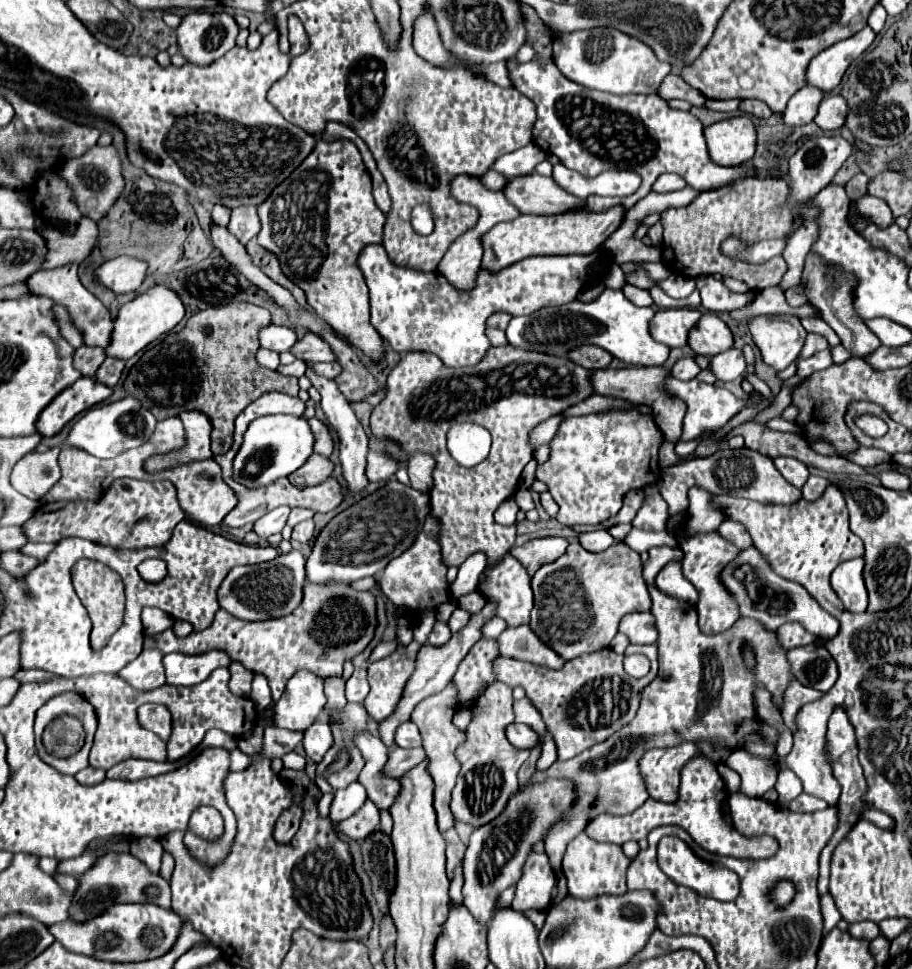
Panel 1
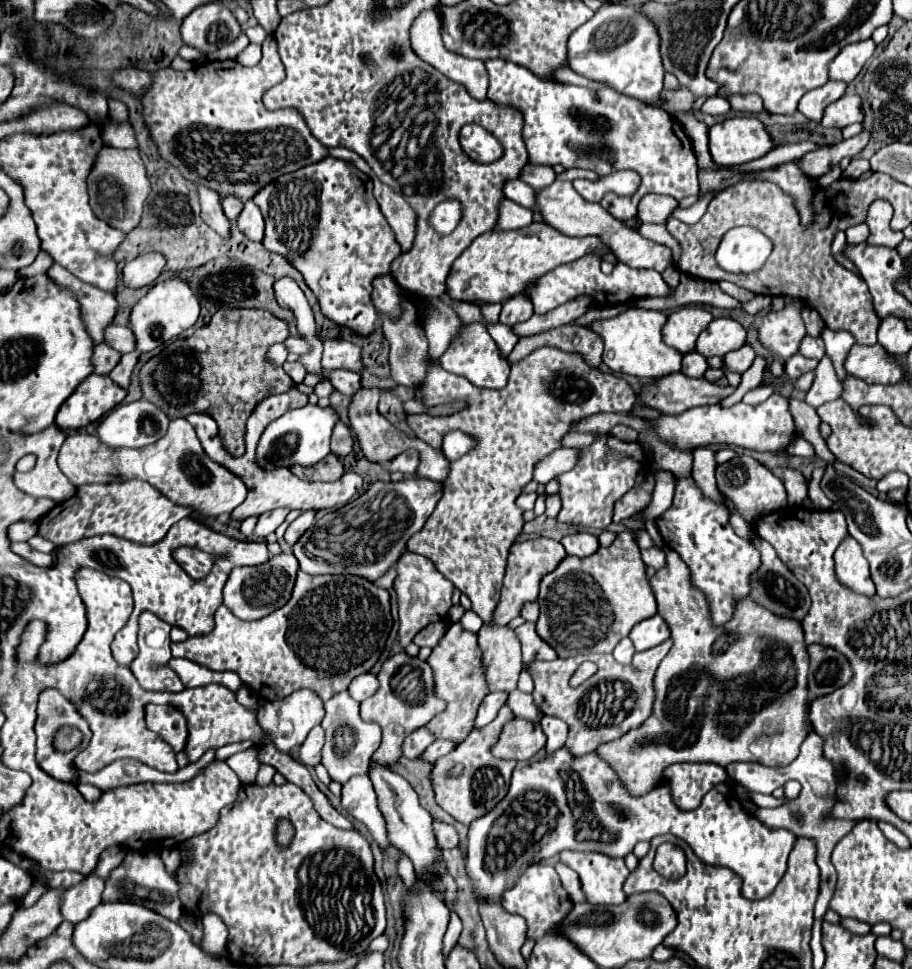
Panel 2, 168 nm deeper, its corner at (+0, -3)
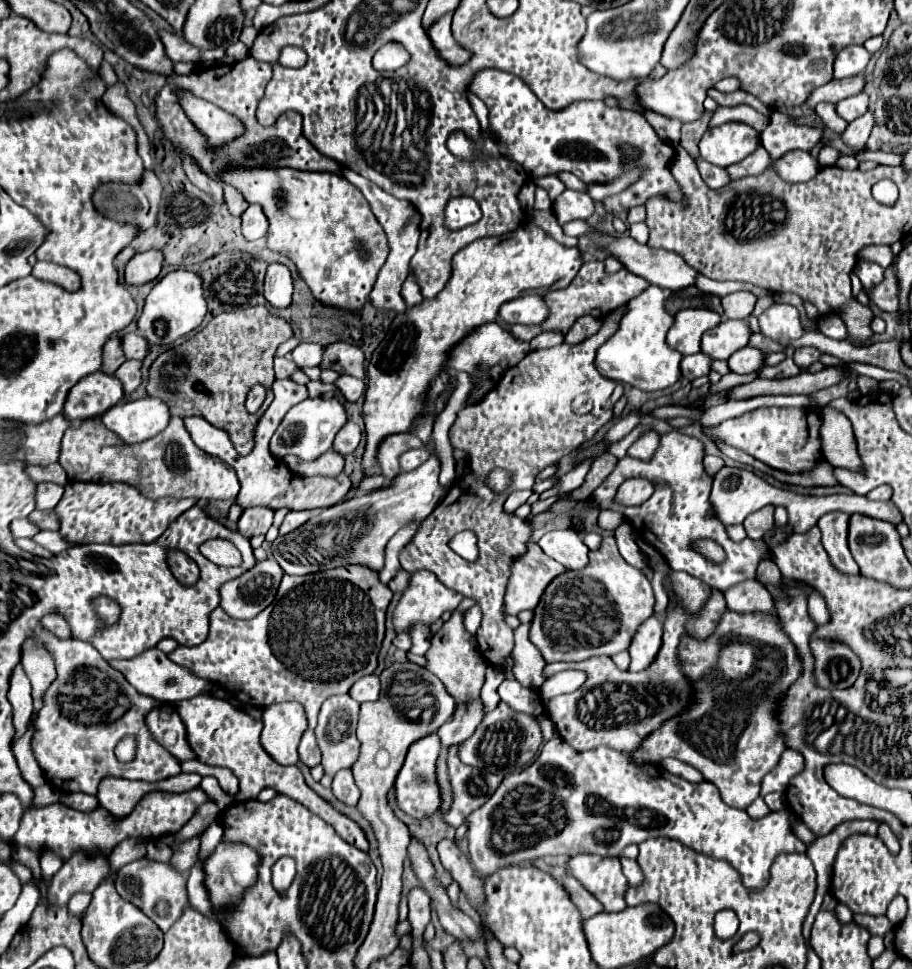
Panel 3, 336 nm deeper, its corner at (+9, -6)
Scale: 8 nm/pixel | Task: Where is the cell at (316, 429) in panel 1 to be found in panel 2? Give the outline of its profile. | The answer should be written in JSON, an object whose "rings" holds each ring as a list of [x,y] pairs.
{"rings":[[[337,423],[337,427],[333,429],[333,437],[331,437],[331,451],[335,455],[349,455],[353,451],[355,445],[355,437],[351,433],[351,429],[345,423]]]}

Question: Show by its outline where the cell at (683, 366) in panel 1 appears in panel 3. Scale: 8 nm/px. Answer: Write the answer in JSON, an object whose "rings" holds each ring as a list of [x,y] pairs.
{"rings":[[[702,352],[698,354],[690,354],[690,356],[684,356],[682,358],[682,364],[680,364],[680,370],[682,370],[682,378],[686,380],[694,380],[698,376],[704,376],[710,372],[710,358],[706,358]]]}

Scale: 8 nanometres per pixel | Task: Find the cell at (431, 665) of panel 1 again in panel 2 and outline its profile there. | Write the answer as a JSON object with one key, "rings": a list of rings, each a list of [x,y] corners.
{"rings":[[[529,539],[523,543],[515,543],[509,551],[509,563],[507,563],[507,573],[505,573],[505,581],[503,581],[503,589],[501,589],[501,599],[499,605],[495,609],[493,621],[497,625],[507,625],[513,617],[517,617],[521,613],[523,603],[535,601],[539,595],[539,583],[541,579],[551,573],[563,559],[565,559],[565,549],[561,547],[559,541],[553,539]]]}

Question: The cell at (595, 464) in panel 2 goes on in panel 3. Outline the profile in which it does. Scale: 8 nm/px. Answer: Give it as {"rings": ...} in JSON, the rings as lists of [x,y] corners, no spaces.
{"rings":[[[634,478],[634,480],[626,480],[618,486],[614,500],[618,504],[626,504],[626,506],[640,506],[640,502],[644,502],[650,496],[650,484],[642,478]]]}

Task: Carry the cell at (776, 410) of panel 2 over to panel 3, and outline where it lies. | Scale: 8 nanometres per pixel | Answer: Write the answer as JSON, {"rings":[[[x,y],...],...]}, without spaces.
{"rings":[[[758,408],[746,412],[742,416],[720,422],[714,428],[704,428],[702,432],[710,440],[722,440],[734,448],[744,450],[746,454],[762,460],[764,464],[784,470],[784,472],[800,472],[808,470],[820,460],[820,418],[812,414],[810,408]]]}

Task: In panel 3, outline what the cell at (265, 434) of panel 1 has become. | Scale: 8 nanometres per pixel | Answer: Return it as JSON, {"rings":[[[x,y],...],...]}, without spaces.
{"rings":[[[306,398],[304,402],[292,406],[286,412],[284,420],[280,422],[280,426],[276,428],[270,440],[270,452],[274,458],[284,458],[292,454],[304,462],[312,462],[332,448],[332,440],[344,424],[346,424],[346,412],[336,398],[328,398],[328,400]]]}

